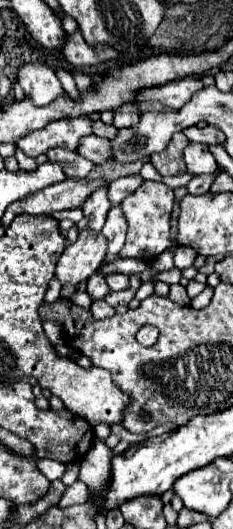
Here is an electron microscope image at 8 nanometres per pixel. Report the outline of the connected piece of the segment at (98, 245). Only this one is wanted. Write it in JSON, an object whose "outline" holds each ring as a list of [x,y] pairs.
{"outline":[[[82,229],[78,241],[68,245],[56,263],[56,279],[66,285],[80,287],[94,271],[100,269],[106,255],[106,237],[102,233],[90,235]]]}

